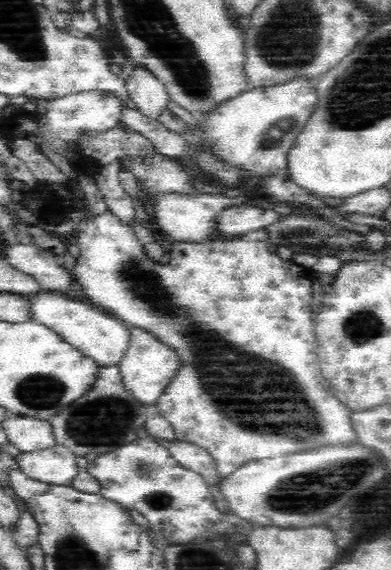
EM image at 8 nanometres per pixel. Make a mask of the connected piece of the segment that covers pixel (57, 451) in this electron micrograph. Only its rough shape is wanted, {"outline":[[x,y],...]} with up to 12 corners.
{"outline":[[60,444],[16,461],[28,476],[70,485],[80,472],[76,455]]}

